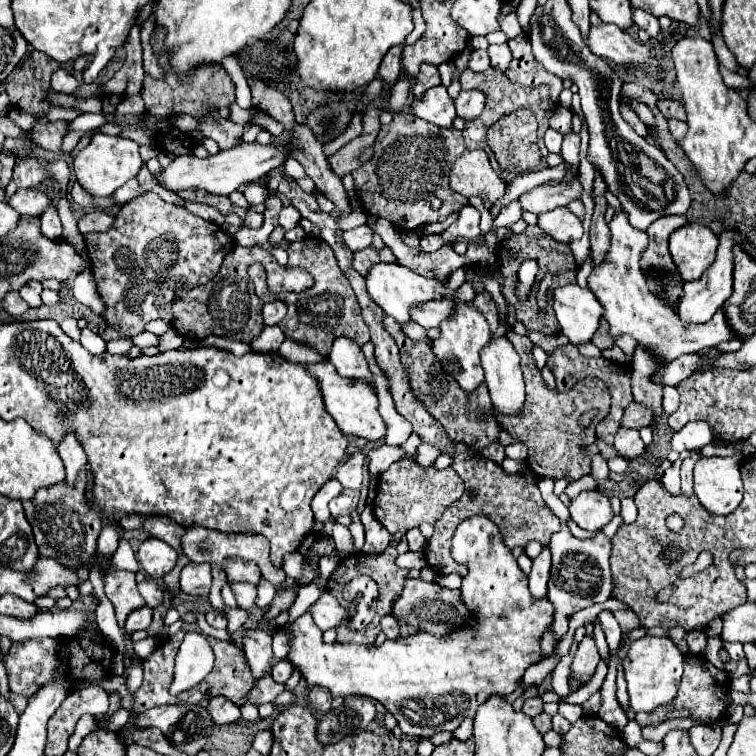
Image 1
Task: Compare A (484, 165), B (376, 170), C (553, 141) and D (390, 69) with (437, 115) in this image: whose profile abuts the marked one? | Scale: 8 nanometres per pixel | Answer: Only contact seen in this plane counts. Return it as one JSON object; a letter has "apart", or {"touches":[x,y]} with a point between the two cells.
{"A":"apart","B":{"touches":[427,120]},"C":"apart","D":"apart"}

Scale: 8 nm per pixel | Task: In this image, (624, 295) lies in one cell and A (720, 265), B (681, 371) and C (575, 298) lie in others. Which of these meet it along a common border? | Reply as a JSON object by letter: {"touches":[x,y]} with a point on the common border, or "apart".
{"A":{"touches":[696,322]},"B":{"touches":[679,356]},"C":{"touches":[598,300]}}

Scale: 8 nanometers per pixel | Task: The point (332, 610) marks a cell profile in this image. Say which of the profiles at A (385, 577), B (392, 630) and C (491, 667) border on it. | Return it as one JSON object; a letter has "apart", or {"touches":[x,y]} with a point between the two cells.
{"A":{"touches":[332,593]},"B":"apart","C":{"touches":[314,621]}}

